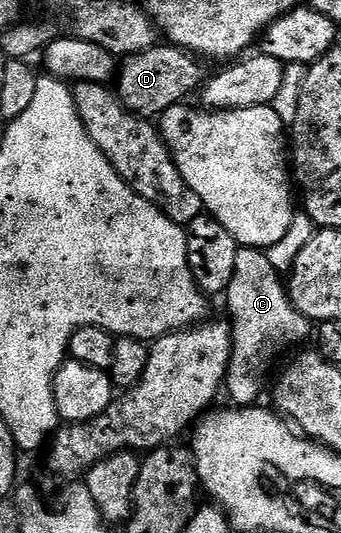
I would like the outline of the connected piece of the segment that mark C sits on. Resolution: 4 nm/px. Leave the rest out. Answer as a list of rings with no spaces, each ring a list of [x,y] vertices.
[[[240,247],[235,258],[235,273],[231,278],[231,284],[225,293],[230,329],[233,336],[232,356],[228,364],[228,372],[225,374],[225,390],[236,407],[254,405],[265,386],[261,374],[266,370],[269,362],[285,348],[312,335],[313,326],[310,319],[307,319],[293,306],[288,298],[288,289],[283,283],[278,270],[270,262],[268,253],[258,247]]]

